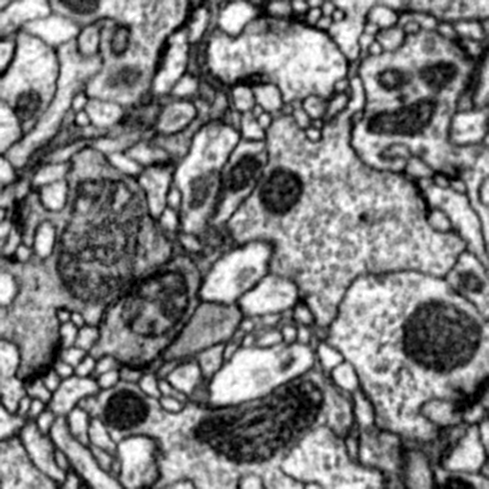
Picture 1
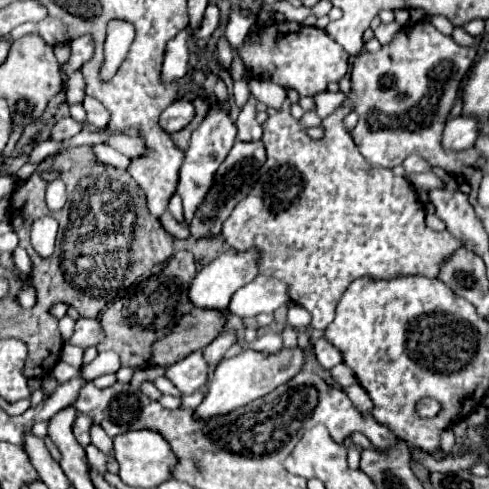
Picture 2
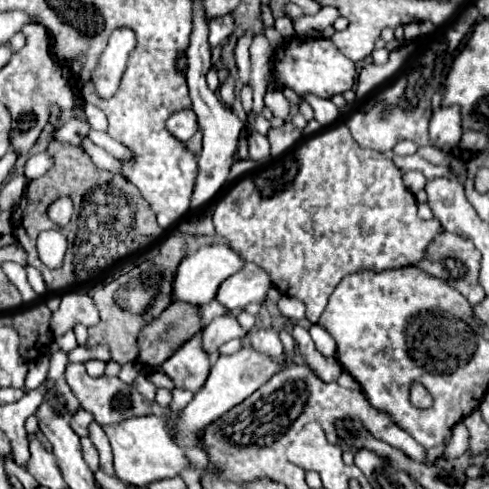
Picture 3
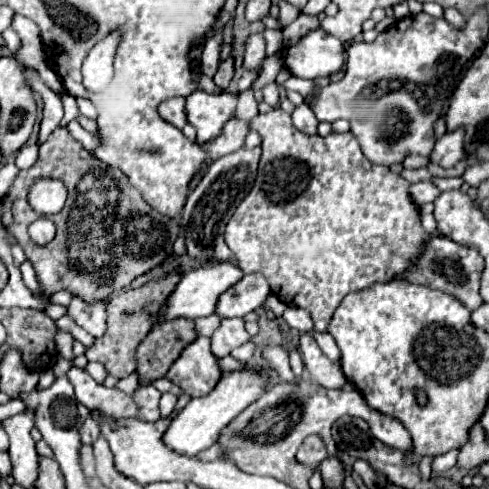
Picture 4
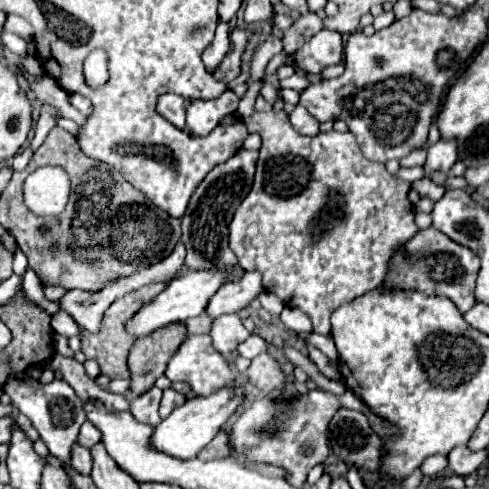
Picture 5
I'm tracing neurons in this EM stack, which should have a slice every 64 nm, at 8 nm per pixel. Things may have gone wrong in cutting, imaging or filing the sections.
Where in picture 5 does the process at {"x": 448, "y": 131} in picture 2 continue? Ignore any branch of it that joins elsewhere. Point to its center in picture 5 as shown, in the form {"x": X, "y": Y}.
{"x": 441, "y": 157}

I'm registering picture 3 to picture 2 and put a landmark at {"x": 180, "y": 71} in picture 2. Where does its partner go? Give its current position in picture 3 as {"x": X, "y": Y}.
{"x": 185, "y": 79}

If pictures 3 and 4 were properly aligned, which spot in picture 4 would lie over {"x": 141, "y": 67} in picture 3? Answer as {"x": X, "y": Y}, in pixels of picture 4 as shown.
{"x": 136, "y": 60}

